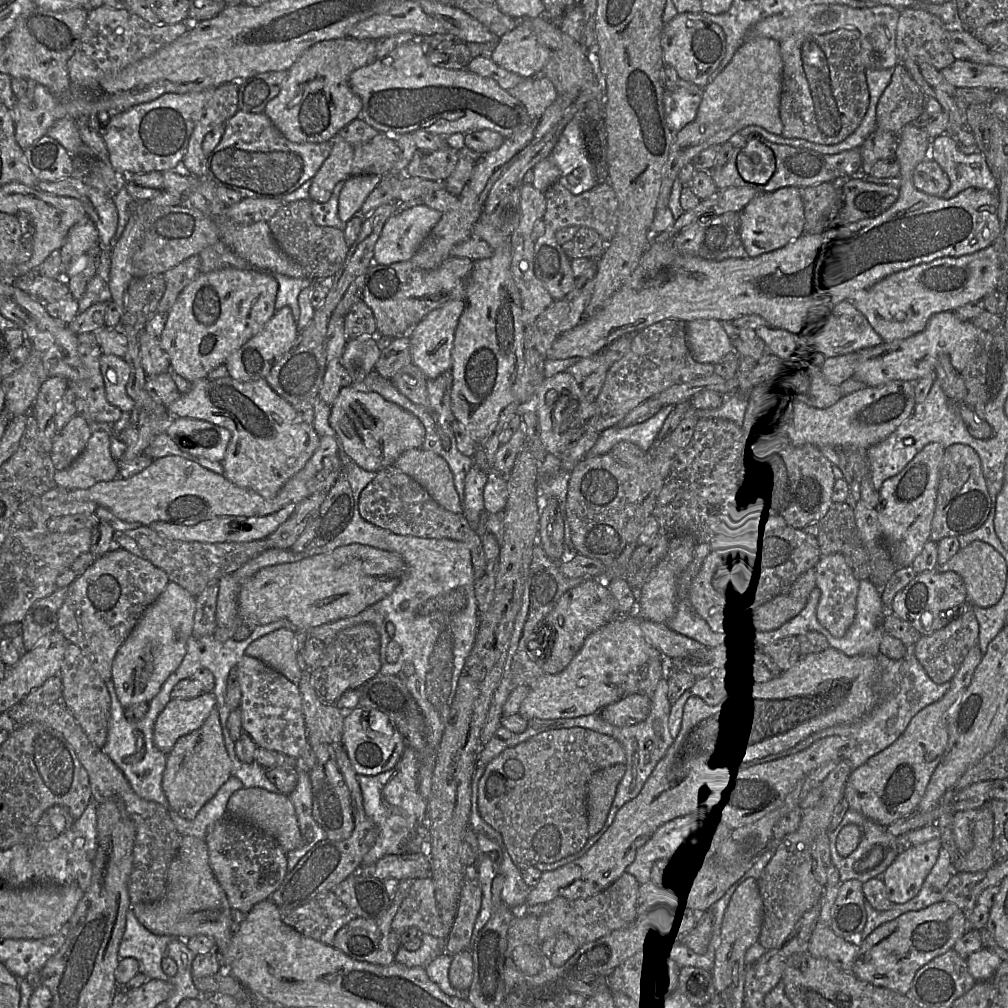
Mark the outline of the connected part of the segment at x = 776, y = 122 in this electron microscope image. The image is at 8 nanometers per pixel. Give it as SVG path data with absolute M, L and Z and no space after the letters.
M755 37L744 42L727 67L713 76L703 88L702 101L696 118L674 136L668 159L662 169L662 181L656 209L666 208L675 179L681 168L704 149L729 141L746 126L756 125L770 133L781 135L780 118L783 62L779 42L767 37Z

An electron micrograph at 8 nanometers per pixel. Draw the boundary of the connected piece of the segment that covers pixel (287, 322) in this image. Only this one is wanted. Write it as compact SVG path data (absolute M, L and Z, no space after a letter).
M284 306L275 312L262 331L228 357L225 366L229 376L240 381L265 379L272 367L291 349L297 336L298 326L292 310L289 306Z

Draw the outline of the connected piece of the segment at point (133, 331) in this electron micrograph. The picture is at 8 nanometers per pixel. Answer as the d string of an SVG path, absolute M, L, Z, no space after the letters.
M120 325L119 328L120 331L126 336L128 341L128 349L123 357L125 362L130 367L130 376L126 385L126 392L134 402L133 409L129 413L130 420L125 429L118 434L119 438L127 446L127 449L120 461L130 461L142 455L145 449L157 436L164 434L175 417L168 412L165 406L155 402L146 391L145 384L147 375L145 374L141 364L138 327L133 327L131 325Z

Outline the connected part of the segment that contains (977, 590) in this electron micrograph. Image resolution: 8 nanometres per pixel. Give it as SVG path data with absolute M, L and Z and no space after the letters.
M974 541L952 557L942 566L937 566L938 572L954 572L965 584L967 601L971 606L990 608L995 606L1004 593L1007 579L1007 567L1003 557L989 544Z

